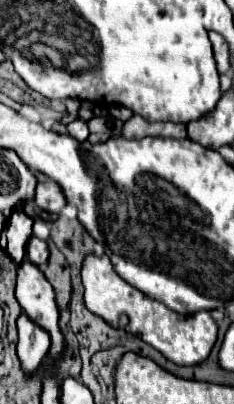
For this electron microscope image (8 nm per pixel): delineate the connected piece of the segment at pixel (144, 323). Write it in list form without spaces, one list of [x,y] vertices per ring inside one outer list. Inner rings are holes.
[[[86,256],[84,268],[82,268],[82,284],[84,284],[84,302],[90,312],[104,318],[112,328],[122,328],[152,348],[156,348],[160,354],[164,354],[170,362],[178,366],[196,366],[208,360],[216,340],[218,340],[218,326],[210,312],[198,312],[194,316],[182,316],[172,310],[168,310],[164,304],[146,298],[136,288],[128,286],[116,270],[112,268],[112,262],[102,256]]]

